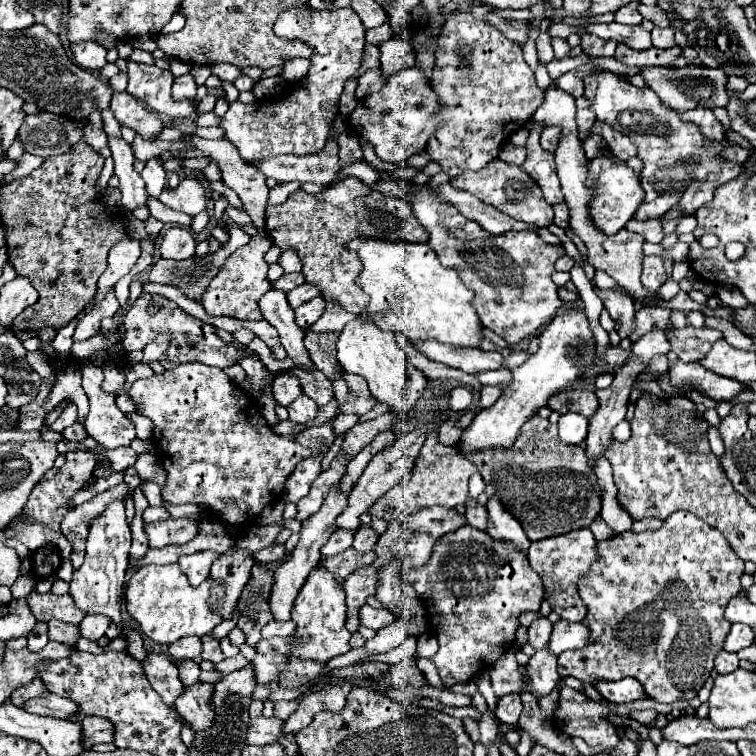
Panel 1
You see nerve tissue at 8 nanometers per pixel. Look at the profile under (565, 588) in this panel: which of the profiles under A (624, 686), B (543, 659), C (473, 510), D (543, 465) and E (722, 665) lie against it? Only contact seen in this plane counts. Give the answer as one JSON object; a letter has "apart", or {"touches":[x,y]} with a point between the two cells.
{"A":"apart","B":"apart","C":"apart","D":{"touches":[559,535]},"E":"apart"}

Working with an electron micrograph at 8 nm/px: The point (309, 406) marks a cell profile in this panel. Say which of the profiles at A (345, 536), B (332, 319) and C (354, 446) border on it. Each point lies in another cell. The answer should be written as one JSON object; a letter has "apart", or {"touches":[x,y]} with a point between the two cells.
{"A":"apart","B":"apart","C":"apart"}

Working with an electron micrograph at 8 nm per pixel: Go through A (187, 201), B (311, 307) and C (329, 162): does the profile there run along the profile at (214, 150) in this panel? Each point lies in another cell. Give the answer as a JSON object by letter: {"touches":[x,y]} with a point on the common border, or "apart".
{"A":"apart","B":"apart","C":{"touches":[257,168]}}

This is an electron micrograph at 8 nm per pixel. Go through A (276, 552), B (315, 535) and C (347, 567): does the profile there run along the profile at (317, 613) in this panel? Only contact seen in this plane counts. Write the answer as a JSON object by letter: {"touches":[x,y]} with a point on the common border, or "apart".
{"A":"apart","B":{"touches":[299,592]},"C":{"touches":[329,573]}}

